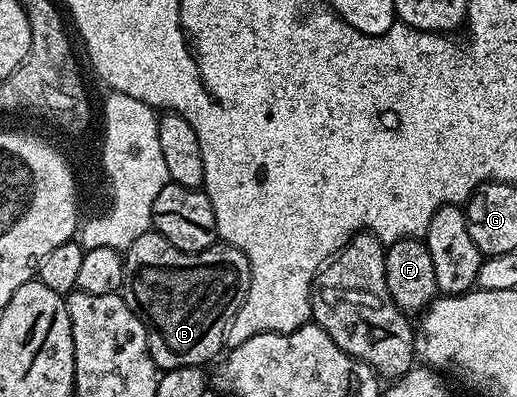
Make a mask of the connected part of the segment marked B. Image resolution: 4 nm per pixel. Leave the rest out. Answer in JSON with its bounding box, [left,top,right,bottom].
[122,229,251,371]

